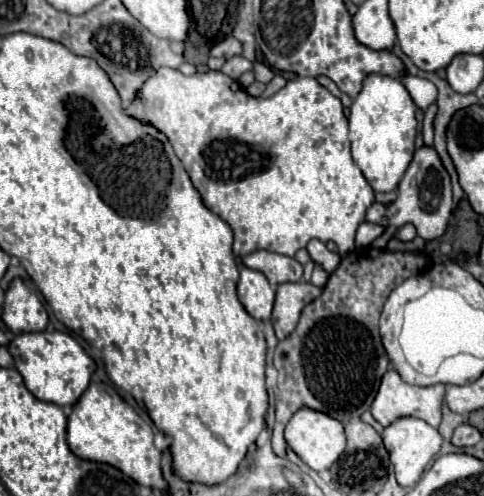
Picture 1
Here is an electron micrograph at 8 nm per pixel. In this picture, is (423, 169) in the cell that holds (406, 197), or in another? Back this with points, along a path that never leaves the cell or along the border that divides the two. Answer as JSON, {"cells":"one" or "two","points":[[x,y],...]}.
{"cells":"one","points":[[415,185]]}

